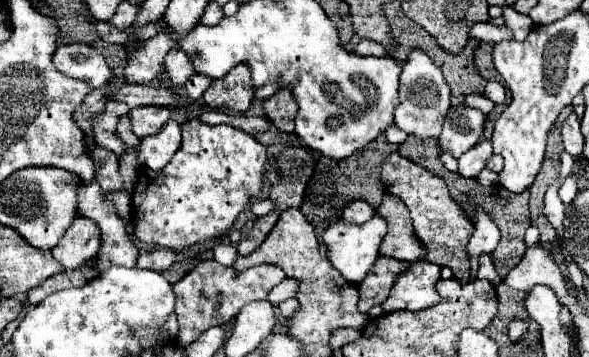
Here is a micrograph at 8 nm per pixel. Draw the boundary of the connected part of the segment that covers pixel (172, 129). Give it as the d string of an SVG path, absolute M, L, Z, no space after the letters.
M170 121L170 123L166 123L166 127L162 127L162 131L158 135L142 139L138 159L144 167L148 167L152 171L160 171L174 157L180 143L182 143L180 125L176 121Z

